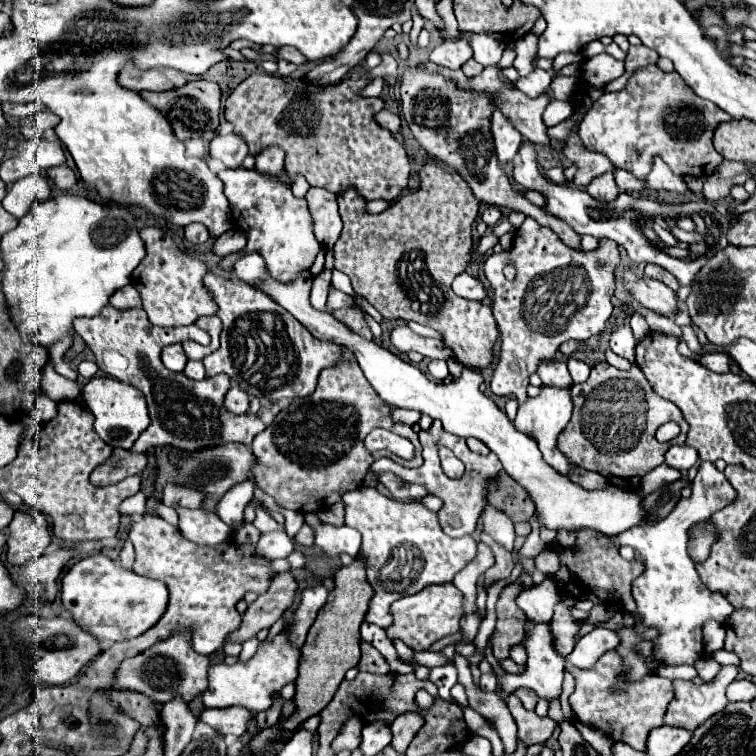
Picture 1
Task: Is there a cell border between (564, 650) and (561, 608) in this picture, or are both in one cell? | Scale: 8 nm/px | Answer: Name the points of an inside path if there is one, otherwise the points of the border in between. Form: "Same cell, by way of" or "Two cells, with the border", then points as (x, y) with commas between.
Same cell, by way of (561, 629)

